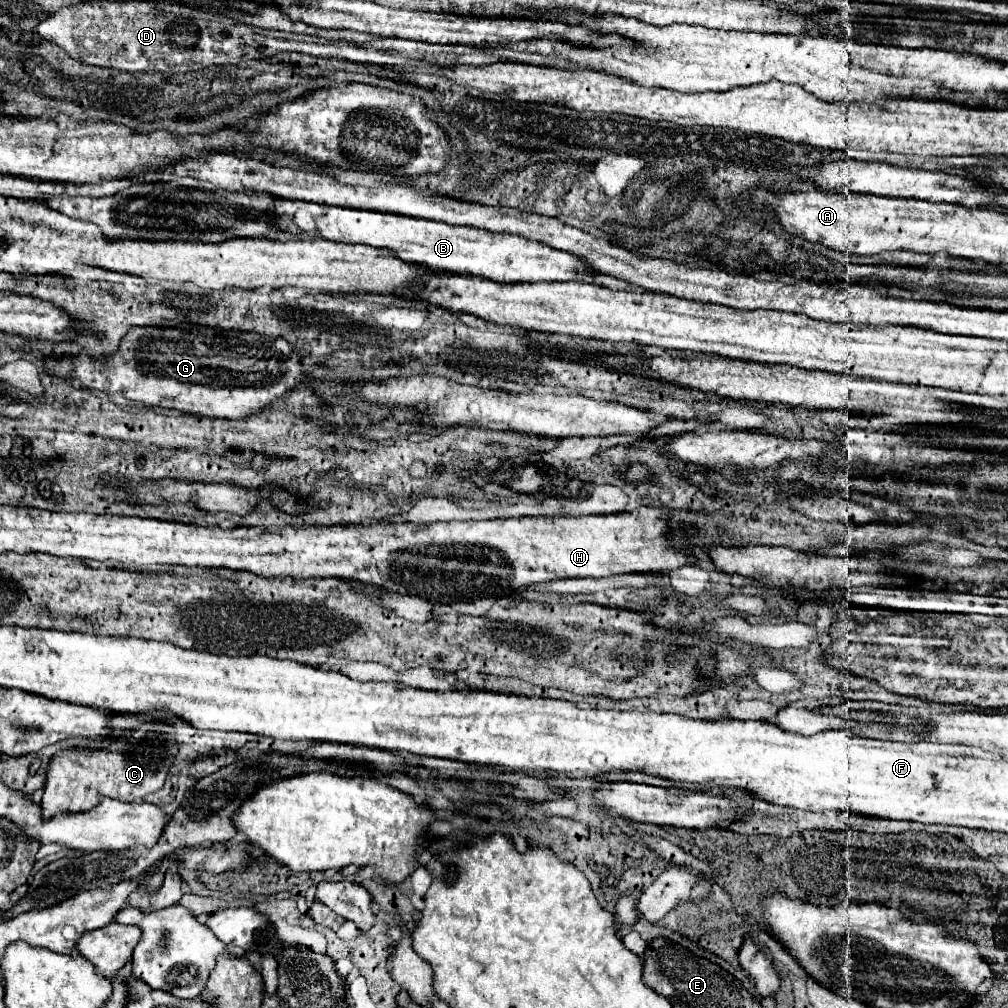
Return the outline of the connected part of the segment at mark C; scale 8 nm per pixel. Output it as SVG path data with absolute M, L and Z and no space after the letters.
M145 722L141 724L139 730L127 732L123 738L117 738L107 750L101 752L89 752L89 750L67 750L61 756L53 758L47 770L47 780L45 780L45 792L41 800L41 814L45 820L67 812L67 814L77 814L77 812L89 812L101 798L115 798L121 802L139 802L143 796L157 792L163 788L163 782L167 778L167 768L173 764L177 754L177 742L175 742L175 730L171 724L165 722Z

